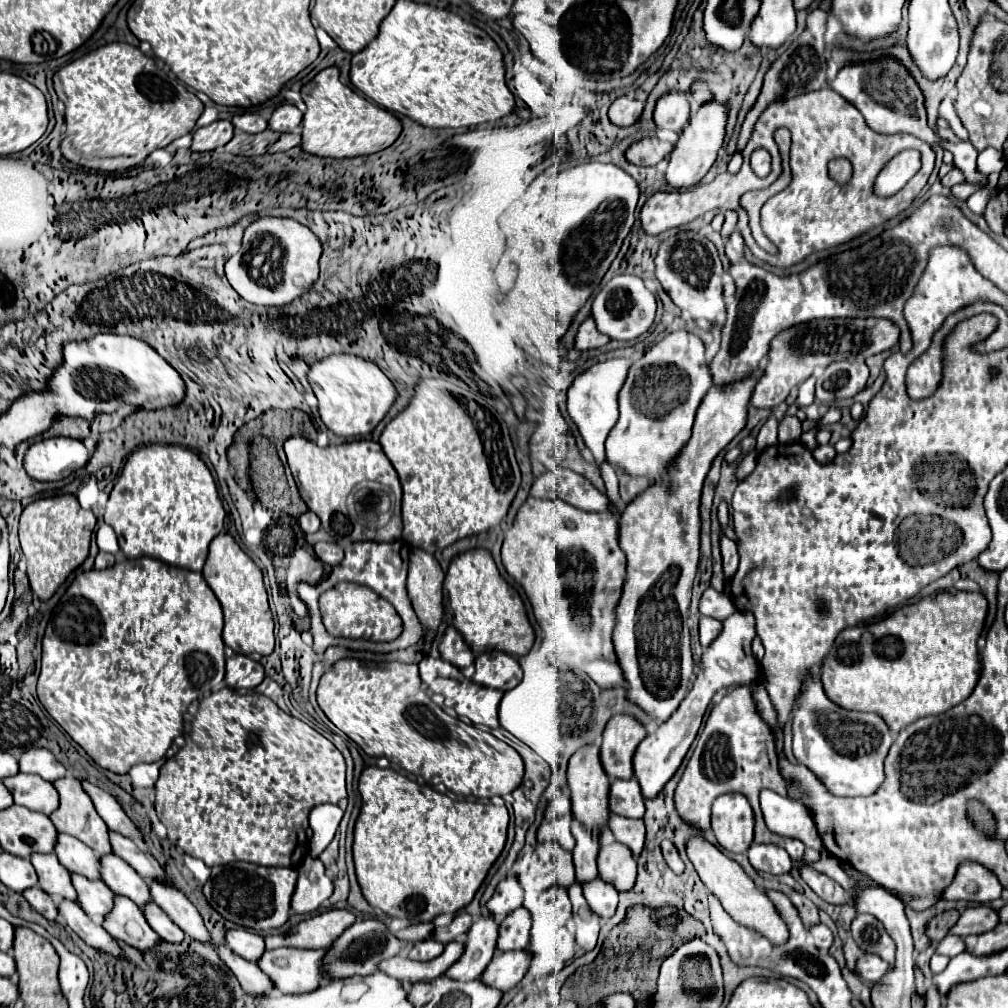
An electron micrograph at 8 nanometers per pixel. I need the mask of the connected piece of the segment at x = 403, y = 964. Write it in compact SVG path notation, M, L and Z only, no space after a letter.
M451 941L445 945L443 955L439 955L433 961L419 963L419 961L407 959L405 955L395 955L395 957L379 963L379 971L399 979L403 985L415 985L415 983L431 981L431 979L443 975L451 967L451 963L455 963L459 959L459 955L463 955L463 943Z

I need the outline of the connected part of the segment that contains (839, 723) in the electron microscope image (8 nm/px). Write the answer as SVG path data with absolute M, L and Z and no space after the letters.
M817 679L805 683L801 707L793 709L793 753L835 797L867 797L883 783L883 759L895 741L891 729L875 713L847 711L835 705Z

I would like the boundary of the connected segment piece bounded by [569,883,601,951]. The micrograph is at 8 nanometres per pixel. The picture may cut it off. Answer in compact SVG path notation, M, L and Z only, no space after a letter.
M579 883L569 885L569 899L573 903L573 921L577 925L577 933L575 933L577 943L585 951L591 951L595 947L595 943L597 943L601 919L599 919L599 915L595 915L587 907L587 901L585 901L585 897L581 893L581 885Z

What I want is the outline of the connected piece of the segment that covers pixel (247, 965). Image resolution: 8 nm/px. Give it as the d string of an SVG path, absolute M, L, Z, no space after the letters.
M219 945L219 957L227 963L227 967L233 971L233 975L249 997L259 999L259 995L265 995L273 989L271 979L259 969L259 965L239 959L239 955L235 955L227 945Z

